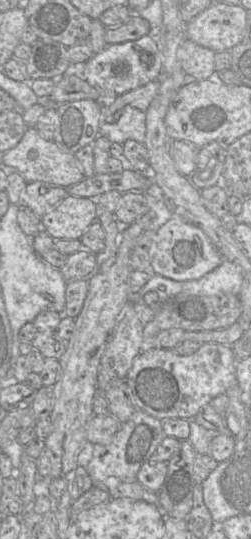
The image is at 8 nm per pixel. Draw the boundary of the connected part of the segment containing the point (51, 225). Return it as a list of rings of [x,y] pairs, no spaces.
[[[69,194],[57,207],[41,217],[41,226],[55,240],[80,239],[96,220],[95,199]]]

